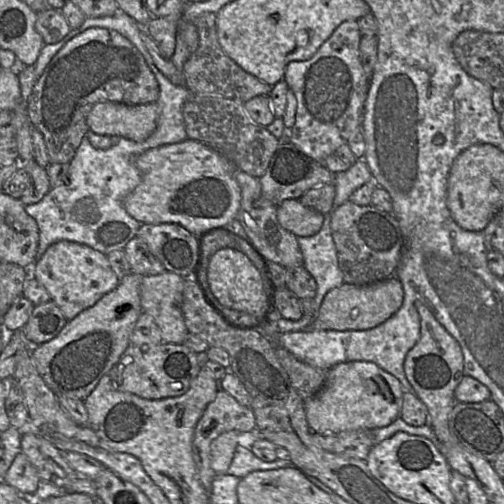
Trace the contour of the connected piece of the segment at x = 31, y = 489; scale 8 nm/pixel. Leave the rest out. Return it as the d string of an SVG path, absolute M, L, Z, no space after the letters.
M23 452L15 456L3 482L15 488L24 497L33 497L40 487L37 470Z

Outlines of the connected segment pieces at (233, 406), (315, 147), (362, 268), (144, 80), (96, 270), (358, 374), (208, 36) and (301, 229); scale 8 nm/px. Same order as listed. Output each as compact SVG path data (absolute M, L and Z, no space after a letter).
M218 390L215 399L205 408L201 418L197 422L192 441L192 456L197 471L197 477L209 494L216 473L210 465L210 443L220 434L226 431L239 433L251 432L256 427L256 420L251 408L242 406L231 395L223 390Z
M357 21L341 23L308 60L291 61L284 80L297 99L296 120L291 143L309 157L323 162L326 157L348 143L356 129L361 129L370 78L364 72Z
M349 200L333 212L330 226L345 283L368 285L394 275L404 248L404 239L392 214L372 204L359 206Z
M92 27L69 40L52 58L27 101L31 124L44 137L51 163L70 163L89 127L87 114L98 102L126 105L156 102L159 84L139 50L115 30Z
M67 240L57 241L47 248L43 256L33 264L32 276L45 287L51 300L61 309L68 321L95 305L105 294L114 290L120 281L111 268L107 255L87 245Z
M373 362L339 363L327 370L322 388L304 400L306 420L313 432L335 435L343 431L383 428L400 417L403 393L399 380Z
M203 13L194 23L198 29L199 46L183 67L184 85L190 92L220 95L243 103L256 96L270 94L272 86L245 71L223 51L218 40L215 13Z
M286 199L277 206L279 224L297 237L313 236L321 229L324 214L304 206L299 199Z

